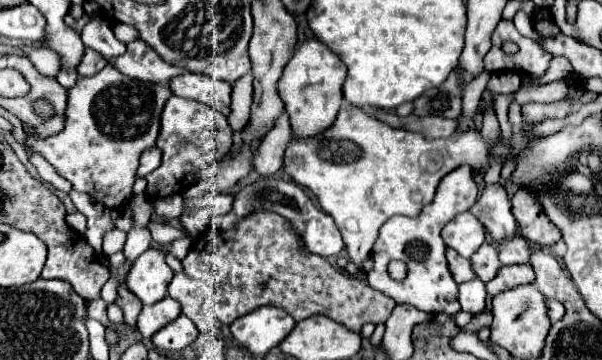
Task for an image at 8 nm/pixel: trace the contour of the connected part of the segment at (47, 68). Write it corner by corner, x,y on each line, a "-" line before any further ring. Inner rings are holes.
25,47
24,51
41,74
56,78
60,68
58,54
53,53
54,51
45,47
40,47
38,49

